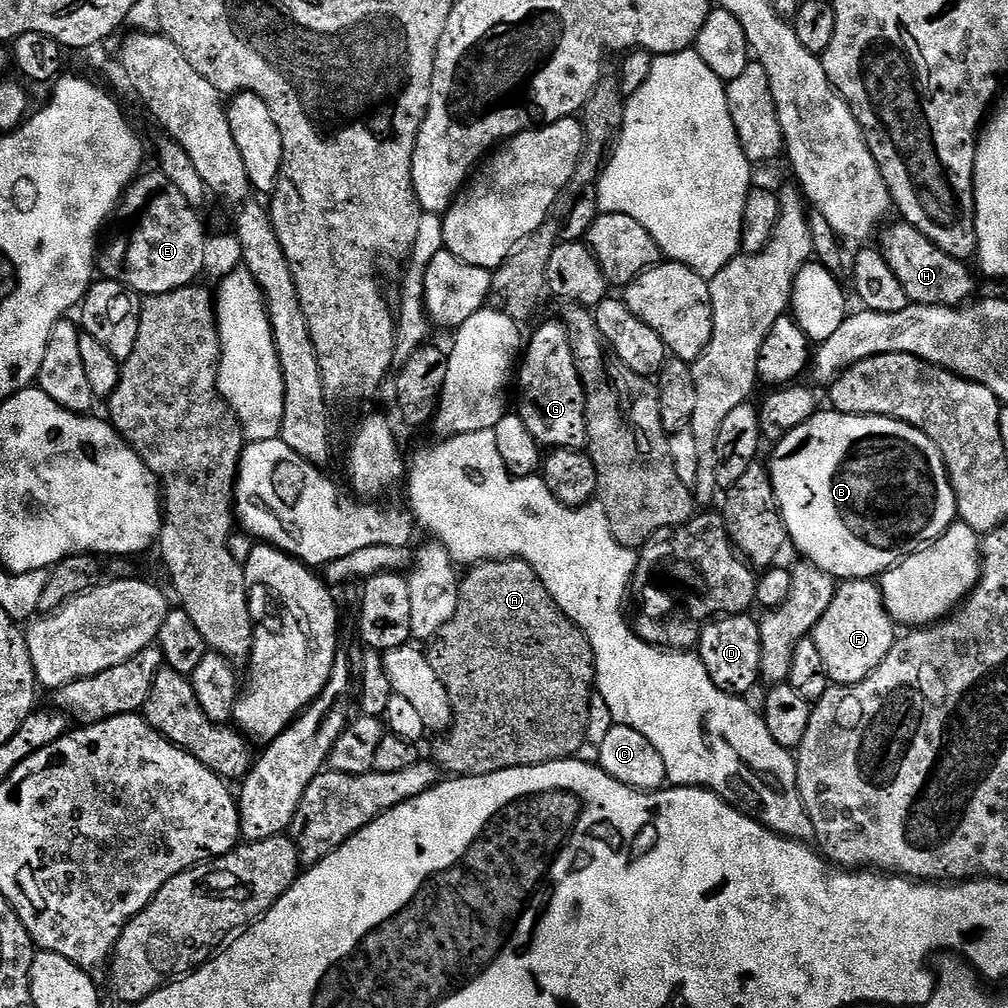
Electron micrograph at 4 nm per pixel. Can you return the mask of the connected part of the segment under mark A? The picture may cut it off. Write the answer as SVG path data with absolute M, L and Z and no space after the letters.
M486 560L482 564L471 565L465 572L468 573L463 573L460 582L458 610L454 610L454 618L450 618L450 622L446 622L442 630L438 630L438 634L426 648L430 666L434 666L434 674L442 678L442 686L446 686L452 707L452 727L443 738L437 739L440 741L436 744L435 763L445 773L458 777L485 776L507 768L529 768L535 764L573 759L586 738L591 698L596 686L596 659L586 634L558 607L550 590L546 590L542 578L538 578L538 574L524 560Z

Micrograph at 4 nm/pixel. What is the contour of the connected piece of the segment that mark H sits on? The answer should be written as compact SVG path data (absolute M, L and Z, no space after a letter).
M903 222L892 224L878 236L878 251L886 258L886 266L894 270L894 278L902 282L909 304L959 308L973 299L976 280L965 261L946 254L934 242L925 238L914 226Z

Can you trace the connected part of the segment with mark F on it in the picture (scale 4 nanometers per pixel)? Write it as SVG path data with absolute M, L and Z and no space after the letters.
M875 579L843 581L836 589L834 602L818 618L818 626L812 628L810 639L818 646L833 685L857 684L872 676L898 639L897 625L884 609L879 583Z

